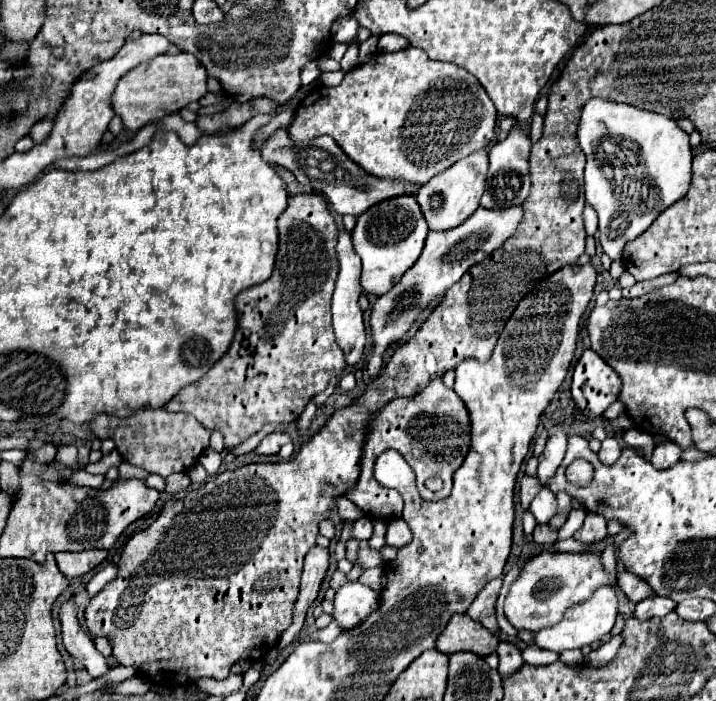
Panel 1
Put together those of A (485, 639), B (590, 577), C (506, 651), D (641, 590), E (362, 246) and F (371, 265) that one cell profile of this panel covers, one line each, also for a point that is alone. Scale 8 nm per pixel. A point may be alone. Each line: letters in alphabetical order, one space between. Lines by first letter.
A
B
C
D
E F

